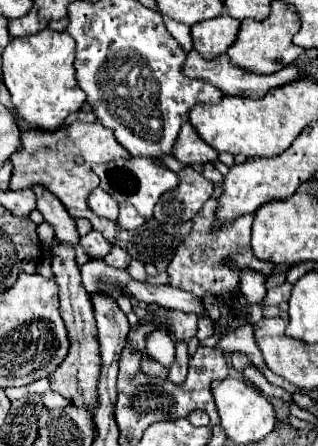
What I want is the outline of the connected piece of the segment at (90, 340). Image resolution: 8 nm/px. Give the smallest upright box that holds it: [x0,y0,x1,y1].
[52,244,100,412]

